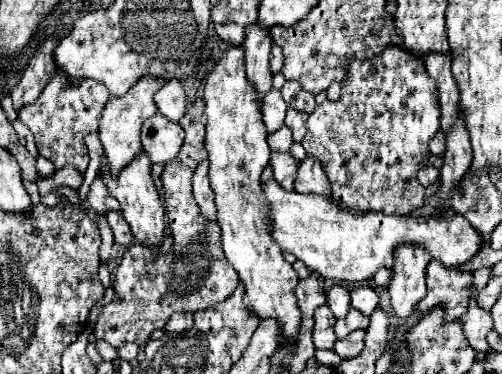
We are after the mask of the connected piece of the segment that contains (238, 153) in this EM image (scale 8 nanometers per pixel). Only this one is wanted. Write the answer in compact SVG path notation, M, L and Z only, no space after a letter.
M242 46L228 48L214 70L206 78L206 150L210 160L210 184L216 194L218 224L222 228L222 246L226 260L238 272L244 284L244 304L260 320L276 320L280 324L278 348L294 350L300 312L294 296L298 274L282 258L282 250L270 240L268 204L260 188L260 174L270 160L270 148L266 142L266 126L258 110L258 92L246 80Z

